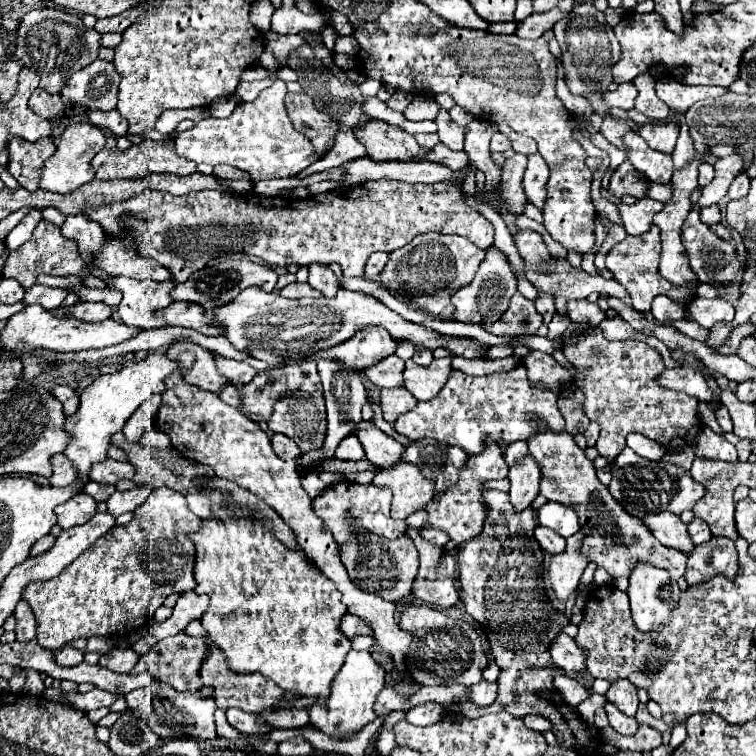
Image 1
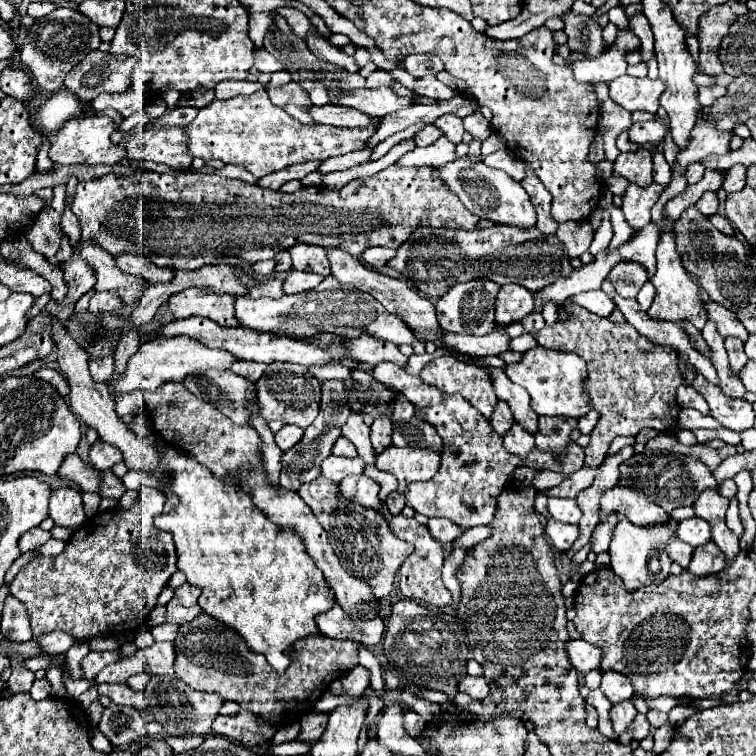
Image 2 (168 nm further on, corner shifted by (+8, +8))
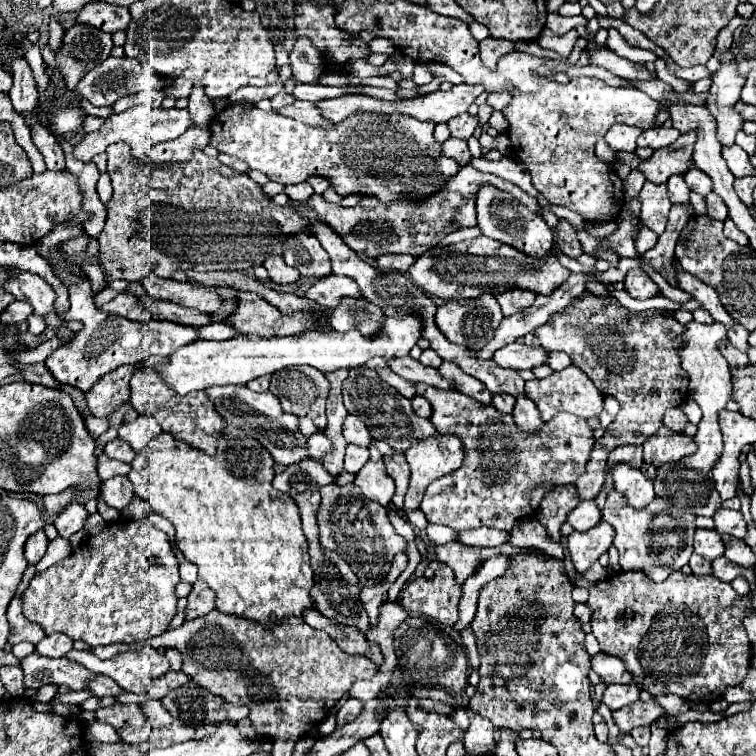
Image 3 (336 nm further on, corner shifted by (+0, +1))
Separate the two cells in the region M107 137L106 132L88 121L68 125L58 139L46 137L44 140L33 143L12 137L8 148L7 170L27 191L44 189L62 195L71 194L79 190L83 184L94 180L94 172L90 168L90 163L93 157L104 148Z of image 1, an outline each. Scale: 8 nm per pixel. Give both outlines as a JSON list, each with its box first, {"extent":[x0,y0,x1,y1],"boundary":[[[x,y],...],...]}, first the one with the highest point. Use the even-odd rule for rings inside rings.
[{"extent":[38,122,108,195],"boundary":[[[79,122],[68,125],[60,138],[56,139],[57,149],[47,161],[43,162],[43,167],[40,170],[40,179],[38,181],[39,189],[44,189],[48,192],[67,195],[79,190],[83,184],[94,180],[94,172],[90,168],[90,163],[104,148],[108,135],[99,127],[95,127],[91,122]]]},{"extent":[7,137,57,191],"boundary":[[[46,137],[36,143],[10,138],[9,165],[7,170],[19,185],[27,191],[39,189],[40,170],[43,162],[55,153],[57,141],[54,137]]]}]

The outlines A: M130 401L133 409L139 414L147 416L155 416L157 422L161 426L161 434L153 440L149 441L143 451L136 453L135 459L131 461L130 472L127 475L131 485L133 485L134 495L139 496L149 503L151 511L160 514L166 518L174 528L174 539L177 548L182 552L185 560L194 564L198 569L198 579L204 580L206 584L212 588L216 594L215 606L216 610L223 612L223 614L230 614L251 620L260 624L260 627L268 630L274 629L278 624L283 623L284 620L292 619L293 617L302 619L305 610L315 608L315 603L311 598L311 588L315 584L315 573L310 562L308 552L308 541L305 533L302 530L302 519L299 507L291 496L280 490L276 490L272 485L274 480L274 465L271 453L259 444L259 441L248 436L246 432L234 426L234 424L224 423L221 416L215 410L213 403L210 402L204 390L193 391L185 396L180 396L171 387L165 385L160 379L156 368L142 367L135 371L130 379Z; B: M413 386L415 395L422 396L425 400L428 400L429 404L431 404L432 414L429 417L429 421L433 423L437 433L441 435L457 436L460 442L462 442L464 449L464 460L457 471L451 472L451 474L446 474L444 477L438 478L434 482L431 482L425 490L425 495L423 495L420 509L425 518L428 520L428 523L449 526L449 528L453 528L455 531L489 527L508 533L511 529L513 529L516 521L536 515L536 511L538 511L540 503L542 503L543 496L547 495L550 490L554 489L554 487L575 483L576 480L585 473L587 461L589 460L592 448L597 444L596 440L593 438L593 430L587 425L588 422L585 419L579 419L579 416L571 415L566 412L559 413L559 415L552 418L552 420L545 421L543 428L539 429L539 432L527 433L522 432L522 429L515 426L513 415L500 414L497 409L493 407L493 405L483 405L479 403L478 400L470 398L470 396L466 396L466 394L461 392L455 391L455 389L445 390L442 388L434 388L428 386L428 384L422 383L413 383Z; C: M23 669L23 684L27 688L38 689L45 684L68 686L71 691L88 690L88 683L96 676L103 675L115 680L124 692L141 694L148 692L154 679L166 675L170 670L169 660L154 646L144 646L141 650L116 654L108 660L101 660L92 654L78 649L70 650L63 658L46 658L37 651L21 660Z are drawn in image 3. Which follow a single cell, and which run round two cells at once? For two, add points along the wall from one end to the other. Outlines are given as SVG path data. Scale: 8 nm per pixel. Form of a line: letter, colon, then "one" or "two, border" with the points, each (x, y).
A: two, border (224, 423), (222, 435), (212, 455), (177, 439), (168, 432), (161, 431)
B: one
C: two, border (63, 657), (78, 661), (89, 670), (96, 671), (99, 674)

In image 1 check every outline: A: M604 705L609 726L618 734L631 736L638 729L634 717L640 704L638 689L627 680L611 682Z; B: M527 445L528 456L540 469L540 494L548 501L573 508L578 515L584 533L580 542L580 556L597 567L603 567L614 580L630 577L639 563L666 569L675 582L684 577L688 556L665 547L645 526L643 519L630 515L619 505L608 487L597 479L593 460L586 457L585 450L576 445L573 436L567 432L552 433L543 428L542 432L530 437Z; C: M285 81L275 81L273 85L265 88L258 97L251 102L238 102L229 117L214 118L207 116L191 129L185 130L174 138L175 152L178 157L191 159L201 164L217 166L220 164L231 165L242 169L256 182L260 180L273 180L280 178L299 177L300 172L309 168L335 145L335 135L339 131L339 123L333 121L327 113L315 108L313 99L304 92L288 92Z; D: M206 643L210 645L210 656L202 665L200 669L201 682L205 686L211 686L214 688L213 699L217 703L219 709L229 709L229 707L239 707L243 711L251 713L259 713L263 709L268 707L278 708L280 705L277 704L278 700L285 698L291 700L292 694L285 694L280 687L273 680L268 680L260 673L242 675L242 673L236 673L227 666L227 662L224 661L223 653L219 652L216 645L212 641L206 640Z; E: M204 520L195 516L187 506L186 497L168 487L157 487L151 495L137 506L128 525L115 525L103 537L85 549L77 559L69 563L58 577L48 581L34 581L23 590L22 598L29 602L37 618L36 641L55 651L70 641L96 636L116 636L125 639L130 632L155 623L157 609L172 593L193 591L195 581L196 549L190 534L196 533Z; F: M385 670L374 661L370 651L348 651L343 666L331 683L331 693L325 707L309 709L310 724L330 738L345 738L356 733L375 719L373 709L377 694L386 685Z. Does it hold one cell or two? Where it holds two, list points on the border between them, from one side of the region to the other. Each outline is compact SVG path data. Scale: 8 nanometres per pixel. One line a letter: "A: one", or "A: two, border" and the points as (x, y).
A: two, border (607, 700), (610, 700), (624, 714), (633, 717)
B: one
C: two, border (287, 91), (283, 103), (292, 126), (322, 156)
D: one
E: one
F: one

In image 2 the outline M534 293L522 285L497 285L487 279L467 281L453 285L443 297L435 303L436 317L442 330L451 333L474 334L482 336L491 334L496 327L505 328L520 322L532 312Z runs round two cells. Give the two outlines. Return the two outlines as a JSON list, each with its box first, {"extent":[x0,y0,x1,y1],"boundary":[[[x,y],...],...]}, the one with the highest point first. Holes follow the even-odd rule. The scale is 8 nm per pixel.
[{"extent":[435,279,501,336],"boundary":[[[487,279],[467,281],[453,285],[443,297],[435,303],[436,317],[442,330],[451,333],[474,334],[482,336],[491,334],[498,325],[496,317],[496,294],[499,294],[501,286]]]},{"extent":[496,285,534,328],"boundary":[[[502,285],[496,294],[496,317],[498,326],[505,328],[512,323],[520,322],[532,312],[534,293],[522,285]]]}]

